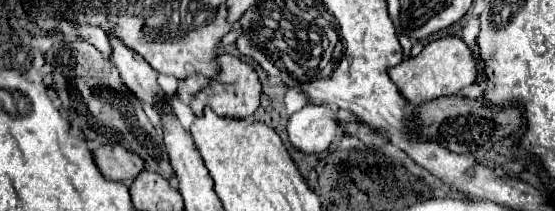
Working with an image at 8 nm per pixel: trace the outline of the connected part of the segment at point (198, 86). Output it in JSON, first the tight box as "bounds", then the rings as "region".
{"bounds":[175,55,261,119],"region":[[[219,55],[215,61],[219,67],[219,73],[213,77],[195,73],[187,79],[181,79],[175,93],[177,99],[189,105],[195,115],[201,115],[205,107],[211,107],[221,117],[251,119],[259,107],[259,97],[261,97],[261,83],[257,79],[257,73],[247,63],[243,63],[239,57],[233,57],[233,55]]]}

